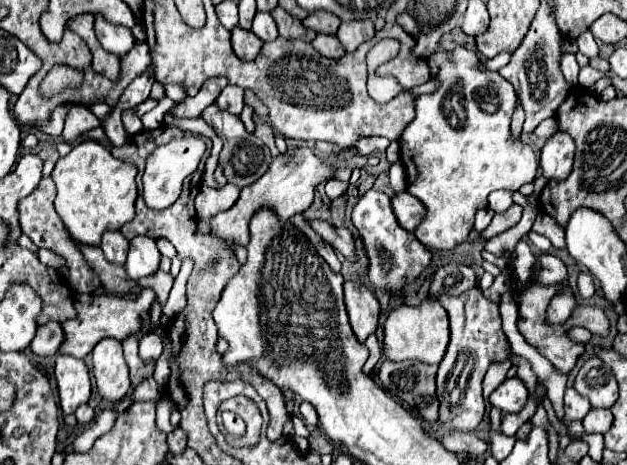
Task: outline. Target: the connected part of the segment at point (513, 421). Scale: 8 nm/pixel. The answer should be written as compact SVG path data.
M537 382L535 396L529 396L529 398L527 398L527 404L525 404L525 408L523 408L521 412L517 412L517 414L503 414L503 418L501 418L501 426L499 426L499 432L505 434L505 436L513 436L521 424L525 424L525 422L531 420L531 416L533 416L535 410L537 410L537 404L543 400L545 394L547 394L545 386Z

